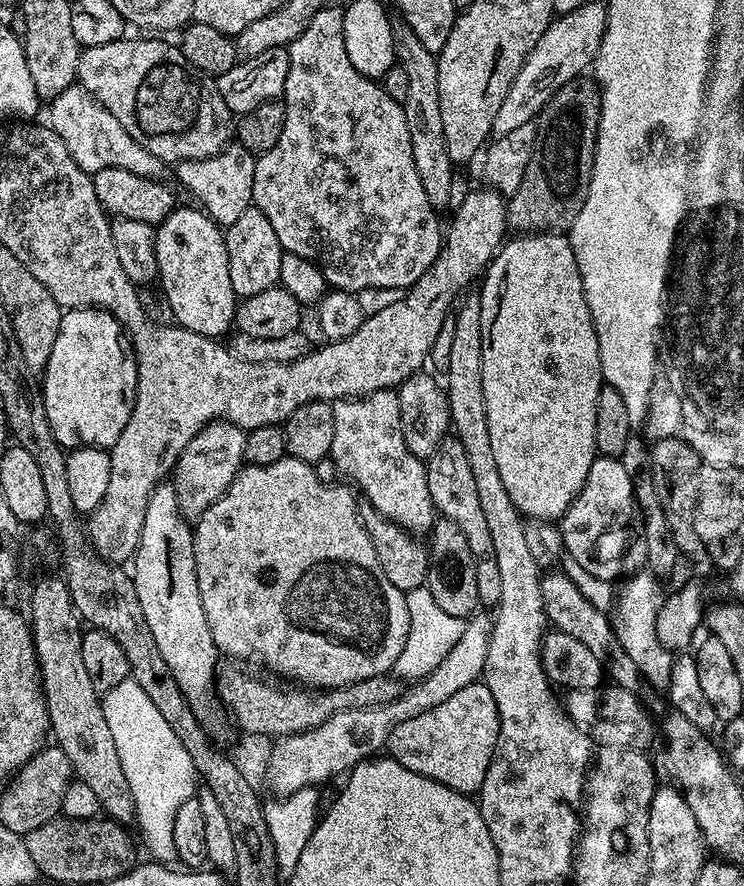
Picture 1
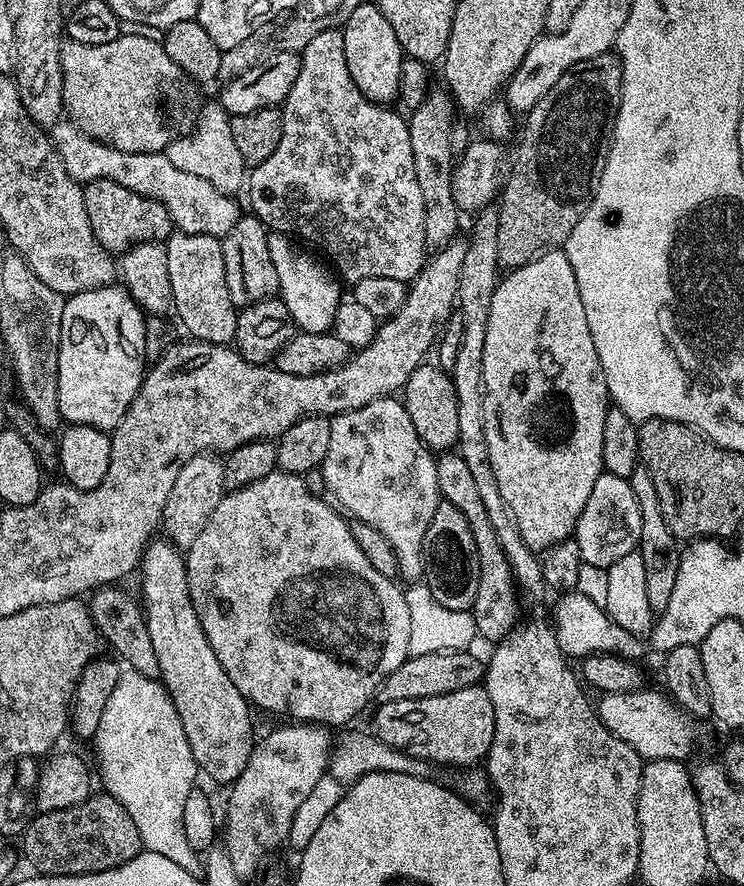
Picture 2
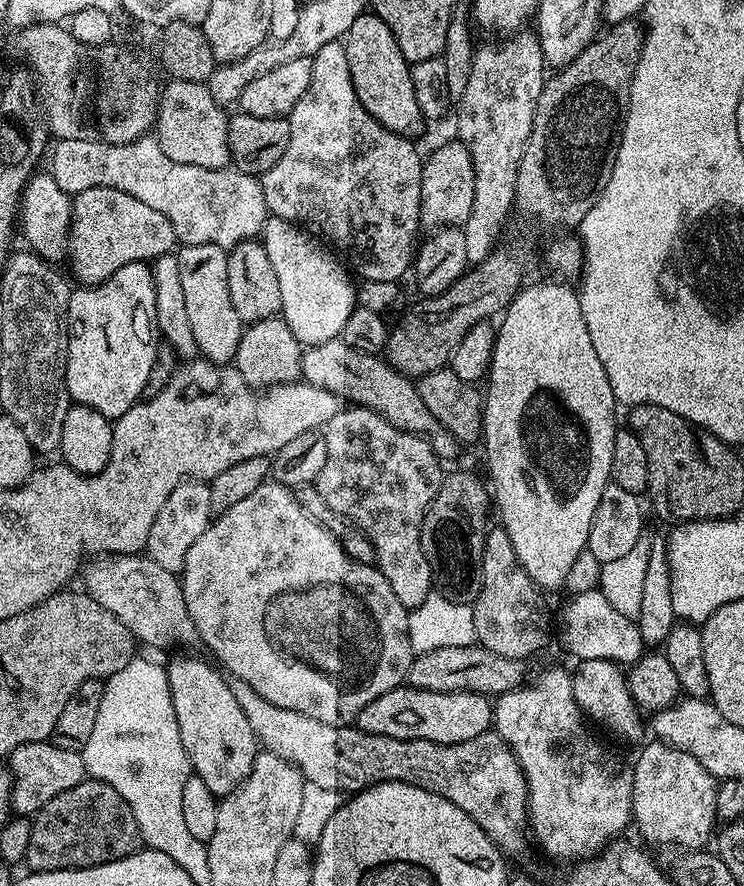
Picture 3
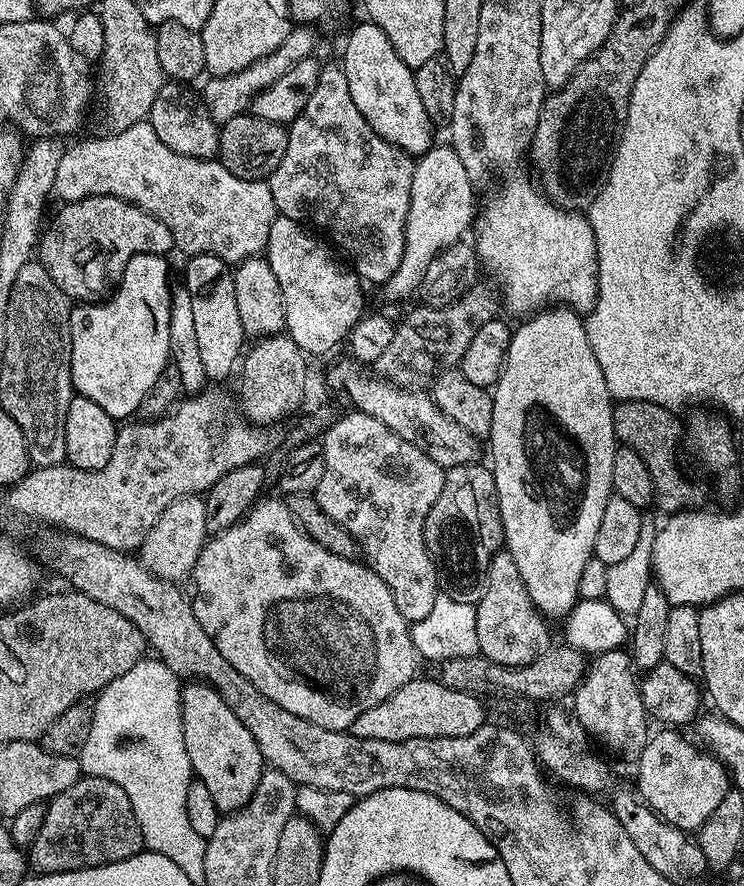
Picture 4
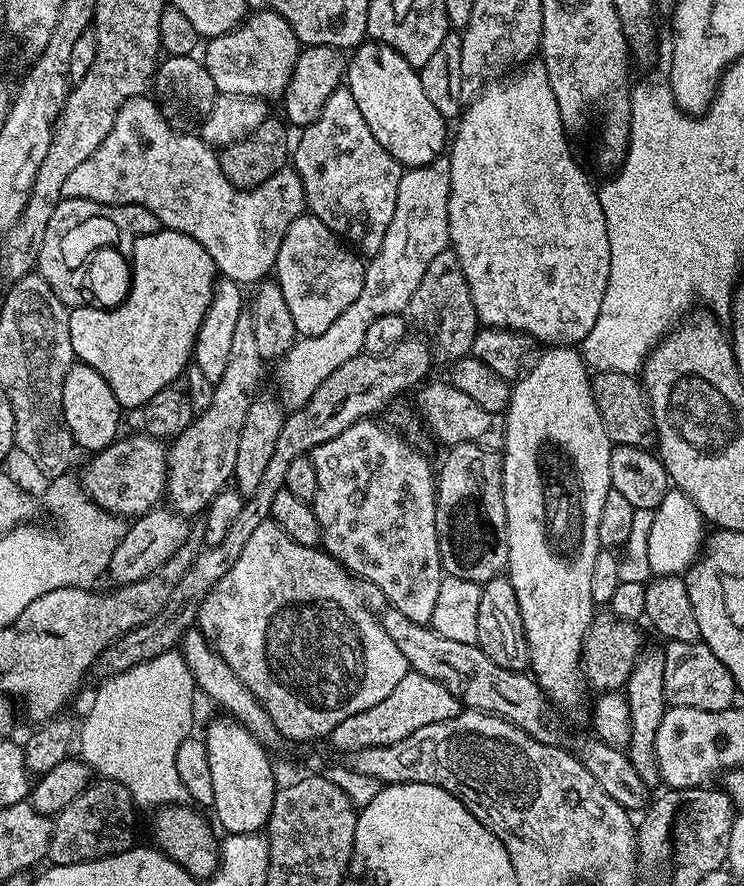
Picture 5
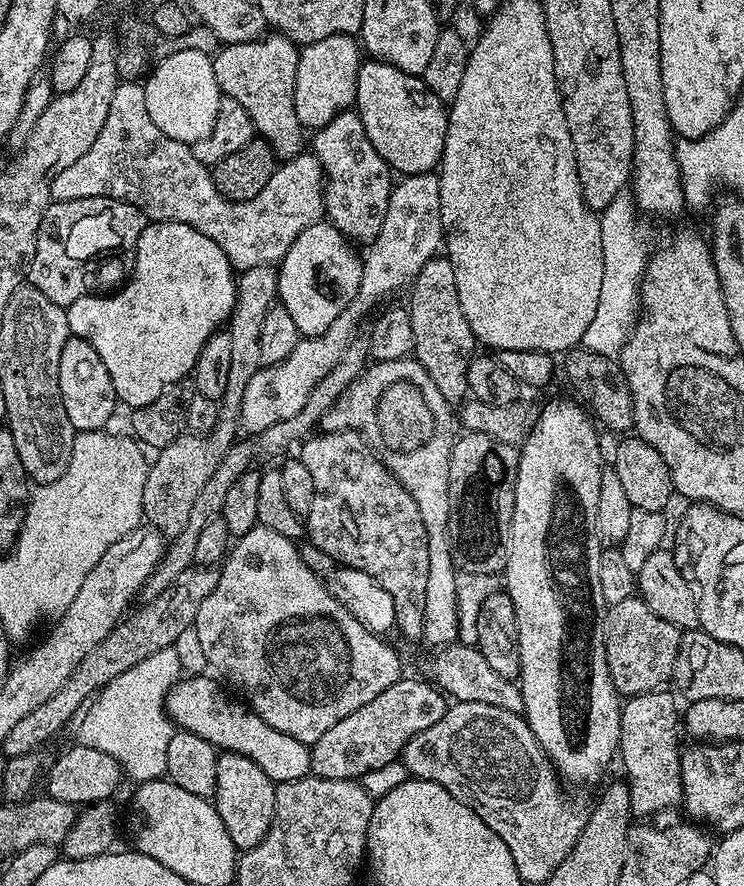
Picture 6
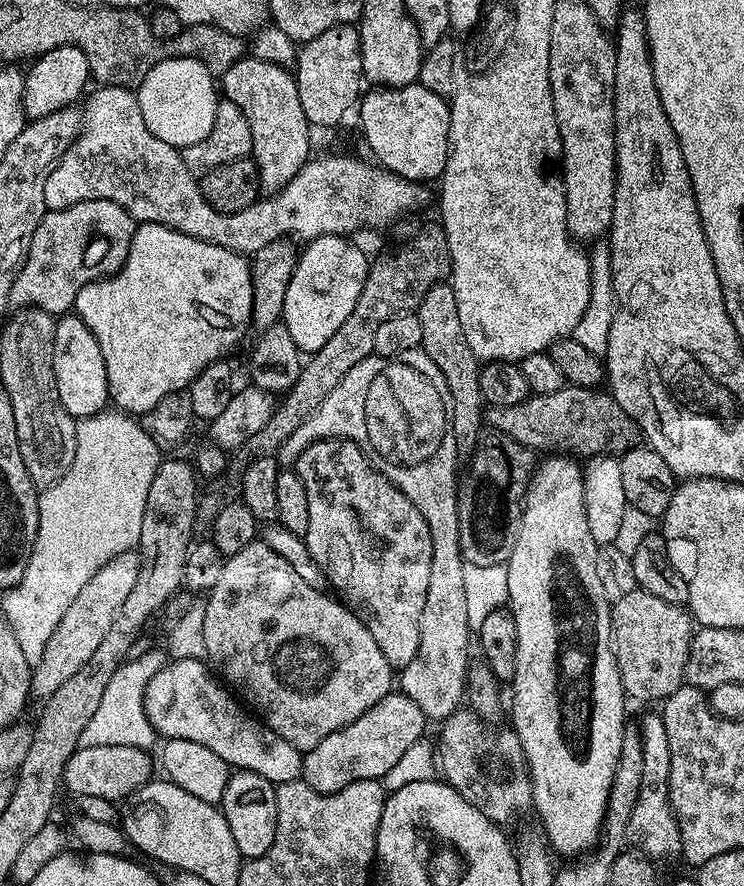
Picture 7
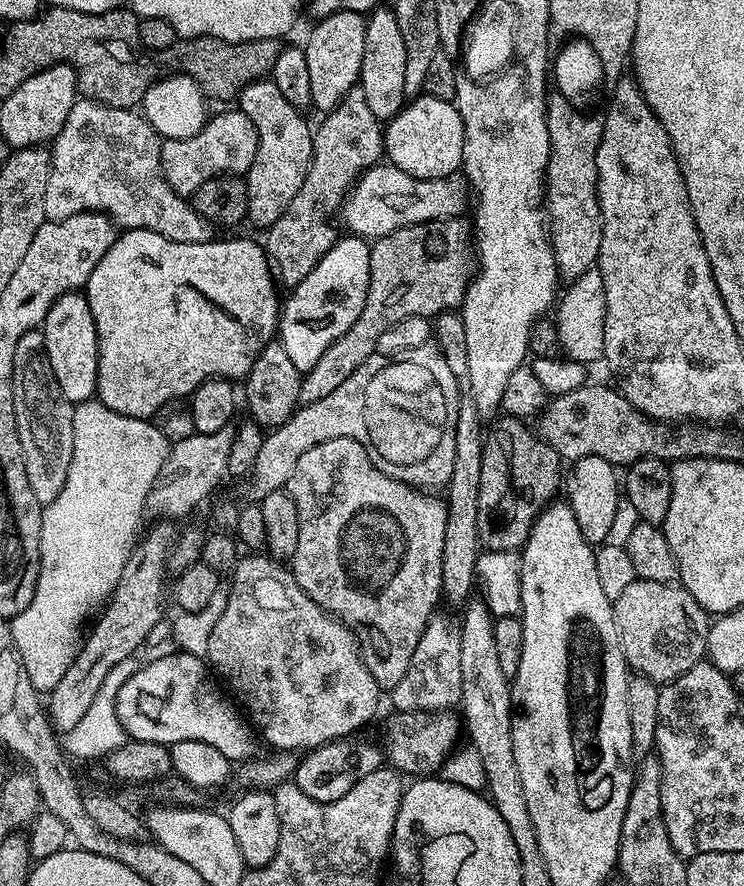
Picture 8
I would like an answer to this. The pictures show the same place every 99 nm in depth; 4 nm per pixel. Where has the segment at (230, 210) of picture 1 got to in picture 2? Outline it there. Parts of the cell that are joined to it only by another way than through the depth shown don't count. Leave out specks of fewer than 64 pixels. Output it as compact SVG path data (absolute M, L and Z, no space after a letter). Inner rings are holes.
M212 102L199 109L196 114L196 127L191 132L170 142L166 155L178 170L186 170L186 174L198 174L214 186L214 190L222 190L222 194L236 196L246 184L246 165L234 137L230 135L230 117L228 111L219 102Z

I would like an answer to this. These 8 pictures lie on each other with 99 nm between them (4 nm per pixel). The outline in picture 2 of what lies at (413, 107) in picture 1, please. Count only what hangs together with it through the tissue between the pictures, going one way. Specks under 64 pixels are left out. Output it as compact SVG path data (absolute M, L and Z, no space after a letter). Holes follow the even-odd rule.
M429 91L422 106L411 109L407 117L410 130L410 147L414 150L414 178L422 189L424 203L424 242L429 249L439 250L457 239L462 213L454 198L452 170L458 156L451 150L450 136L454 123L454 105L447 91Z

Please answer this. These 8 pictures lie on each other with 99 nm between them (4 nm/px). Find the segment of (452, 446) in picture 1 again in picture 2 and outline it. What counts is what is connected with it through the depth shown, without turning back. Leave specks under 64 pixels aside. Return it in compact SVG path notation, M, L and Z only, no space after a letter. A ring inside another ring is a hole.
M449 450L443 453L437 459L436 469L438 470L438 486L440 487L441 497L447 503L458 506L458 510L462 510L462 515L470 522L470 534L474 534L474 546L478 546L478 594L474 597L474 606L470 610L476 623L477 633L483 639L485 636L486 639L492 640L491 642L499 642L505 636L512 635L521 619L521 617L519 618L521 597L518 595L516 579L512 577L510 562L506 558L506 554L502 554L502 545L498 542L498 537L494 534L494 525L486 514L486 505L482 503L482 497L480 497L476 483L474 483L474 477L467 468L466 461L460 457L459 451Z

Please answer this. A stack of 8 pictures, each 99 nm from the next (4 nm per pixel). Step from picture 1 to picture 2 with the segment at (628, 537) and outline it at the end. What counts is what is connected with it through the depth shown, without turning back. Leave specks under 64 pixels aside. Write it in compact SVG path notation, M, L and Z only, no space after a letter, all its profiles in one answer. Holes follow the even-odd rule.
M603 471L594 482L594 490L590 490L590 498L586 498L586 506L582 506L582 514L576 523L574 538L578 542L581 561L585 565L593 564L599 570L606 570L618 558L623 558L626 554L637 551L642 534L642 514L638 510L638 498L634 498L634 490L631 483L623 476L615 476Z

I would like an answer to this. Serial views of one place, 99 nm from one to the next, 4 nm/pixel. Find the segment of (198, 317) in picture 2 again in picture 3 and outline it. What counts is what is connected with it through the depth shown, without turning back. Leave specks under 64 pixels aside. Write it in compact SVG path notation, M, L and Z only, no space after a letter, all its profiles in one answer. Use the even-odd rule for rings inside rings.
M185 244L175 255L182 270L186 315L190 321L190 334L194 334L197 353L212 364L232 364L245 325L241 324L234 305L230 303L230 286L226 286L226 249L213 244Z

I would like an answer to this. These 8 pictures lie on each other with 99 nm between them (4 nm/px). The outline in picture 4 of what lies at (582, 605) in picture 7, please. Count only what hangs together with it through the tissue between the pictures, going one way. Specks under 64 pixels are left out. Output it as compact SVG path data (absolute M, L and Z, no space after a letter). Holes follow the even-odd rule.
M554 306L549 310L537 313L523 321L519 329L513 331L512 341L508 347L508 357L504 363L502 374L491 389L494 402L494 418L490 422L490 430L486 444L492 447L490 467L496 483L496 497L500 507L500 517L504 523L504 544L506 550L518 565L518 574L522 574L522 582L526 584L526 594L530 596L537 611L545 618L551 616L567 617L580 599L578 582L582 579L582 569L590 562L594 550L594 538L598 534L598 522L602 522L602 510L606 510L606 502L614 494L612 491L612 475L614 474L614 454L618 441L614 434L614 396L606 386L606 378L602 378L602 366L598 366L598 358L594 358L594 350L590 350L590 342L586 338L584 320L571 309Z

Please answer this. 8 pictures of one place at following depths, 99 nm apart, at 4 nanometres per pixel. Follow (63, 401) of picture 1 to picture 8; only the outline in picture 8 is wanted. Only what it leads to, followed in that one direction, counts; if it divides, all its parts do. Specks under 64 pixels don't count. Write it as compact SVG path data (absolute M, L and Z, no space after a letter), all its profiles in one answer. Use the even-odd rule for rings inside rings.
M129 228L121 231L110 246L110 250L102 254L102 262L94 266L94 274L90 274L86 285L86 295L90 302L90 314L94 314L96 341L98 342L96 396L110 410L123 416L133 416L142 420L155 417L156 412L164 403L177 398L191 397L192 391L207 380L223 378L233 382L243 381L264 346L273 343L280 327L282 300L281 297L276 297L276 288L278 289L278 284L274 279L274 269L268 259L268 253L257 241L255 244L252 240L214 238L205 244L187 244L186 242L174 242L154 230L145 228Z

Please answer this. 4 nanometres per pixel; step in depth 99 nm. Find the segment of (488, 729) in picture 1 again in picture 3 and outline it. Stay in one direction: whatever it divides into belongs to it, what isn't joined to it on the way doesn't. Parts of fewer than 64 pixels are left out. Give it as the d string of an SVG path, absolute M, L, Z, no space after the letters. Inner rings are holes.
M401 686L390 690L382 698L374 698L374 702L370 706L366 706L364 712L358 714L354 724L355 727L360 728L366 734L419 738L439 744L457 744L458 742L470 742L470 738L478 738L478 734L482 734L493 727L494 704L491 699L475 694L437 694L430 690Z

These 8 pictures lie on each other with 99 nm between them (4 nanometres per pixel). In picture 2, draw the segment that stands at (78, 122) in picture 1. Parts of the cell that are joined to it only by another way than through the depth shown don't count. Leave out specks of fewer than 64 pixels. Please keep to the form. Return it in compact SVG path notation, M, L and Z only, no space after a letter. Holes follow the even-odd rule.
M67 122L51 125L50 135L70 178L79 180L81 185L92 180L113 180L118 182L118 186L126 186L126 190L134 190L134 194L154 198L154 202L162 202L162 206L166 206L173 225L181 232L222 238L241 218L242 209L236 205L236 196L214 190L214 186L198 174L178 170L164 152L123 152L111 142L89 136L80 124Z

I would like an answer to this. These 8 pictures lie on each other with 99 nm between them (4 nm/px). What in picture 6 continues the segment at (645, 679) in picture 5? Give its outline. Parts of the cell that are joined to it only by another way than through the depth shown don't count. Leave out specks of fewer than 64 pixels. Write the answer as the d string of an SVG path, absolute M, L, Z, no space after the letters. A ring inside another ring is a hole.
M657 690L629 696L620 706L620 746L618 749L618 760L624 763L623 775L630 790L630 806L633 817L656 818L663 808L672 808L684 799L682 790L682 766L680 765L680 754L682 743L682 716L676 713L677 697L668 690Z

